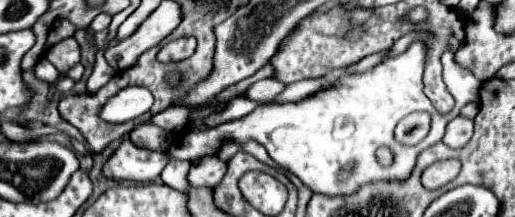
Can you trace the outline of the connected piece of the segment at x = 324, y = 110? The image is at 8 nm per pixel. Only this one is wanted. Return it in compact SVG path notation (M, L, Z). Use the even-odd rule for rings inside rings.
M415 41L409 45L405 53L381 63L379 67L373 67L371 73L365 71L365 73L343 74L335 81L337 83L335 89L319 91L311 95L311 99L303 99L297 103L263 105L245 117L203 131L187 131L185 135L177 137L171 143L171 157L197 161L201 157L217 155L221 145L227 141L239 145L247 141L259 141L279 167L299 177L303 185L307 185L313 193L337 197L339 193L343 193L343 189L339 189L341 181L337 183L337 171L345 163L349 161L355 163L353 175L349 177L349 181L345 181L345 185L351 185L351 181L355 181L355 173L359 173L359 165L371 165L371 173L375 173L375 165L379 165L375 159L377 145L387 145L393 149L393 153L419 155L427 147L441 141L447 123L451 121L451 117L459 115L463 105L479 99L481 81L471 77L467 69L459 67L453 59L453 53L443 53L441 63L443 63L443 83L447 85L447 91L455 99L455 107L445 115L439 115L439 111L429 101L429 97L423 93L421 77L425 65L425 51L423 43ZM381 93L385 93L385 97L381 97ZM413 111L431 113L431 133L417 145L399 145L395 141L393 131L397 123Z

